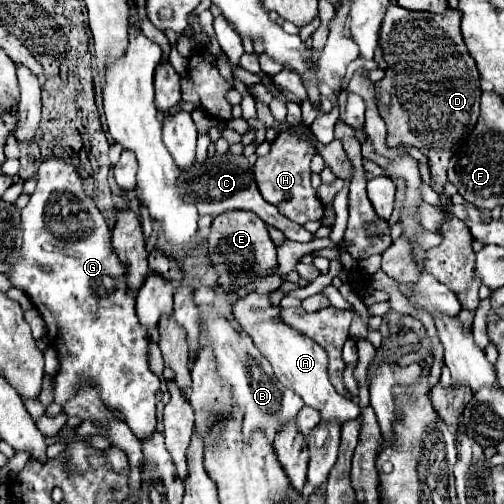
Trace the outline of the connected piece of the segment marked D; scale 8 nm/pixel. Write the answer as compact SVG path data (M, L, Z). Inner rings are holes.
M390 6L382 28L380 28L380 46L384 50L386 60L386 76L378 82L384 90L392 94L390 110L382 110L382 118L388 126L388 146L396 146L398 142L406 142L414 148L420 148L430 160L430 174L432 174L432 188L442 196L442 186L446 184L446 166L452 158L454 150L462 144L464 136L470 134L478 120L480 110L480 74L476 68L474 58L470 58L462 34L460 34L460 8L448 8L442 14L432 12L412 12L400 6Z

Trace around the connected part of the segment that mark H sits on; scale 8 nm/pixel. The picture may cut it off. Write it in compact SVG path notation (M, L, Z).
M280 132L278 138L272 142L270 154L258 158L252 166L252 174L262 198L274 204L282 216L296 224L306 224L308 220L322 220L324 216L324 204L316 198L316 192L310 184L310 158L314 154L316 148L312 144L306 144L296 134Z

